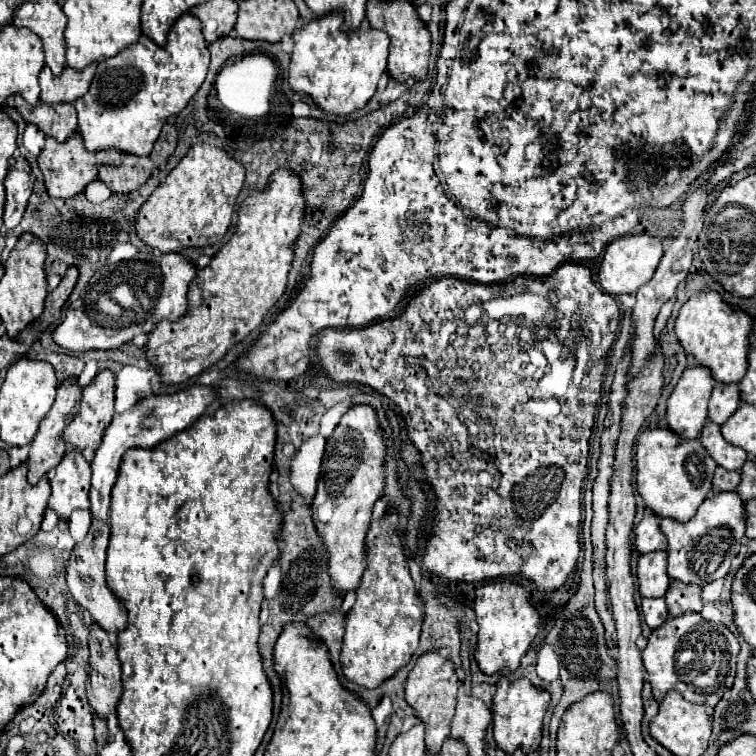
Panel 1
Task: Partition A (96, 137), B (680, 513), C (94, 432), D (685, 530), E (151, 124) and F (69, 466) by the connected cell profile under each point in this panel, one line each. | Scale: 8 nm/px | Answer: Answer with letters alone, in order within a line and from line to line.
A E
B
C
D
F

